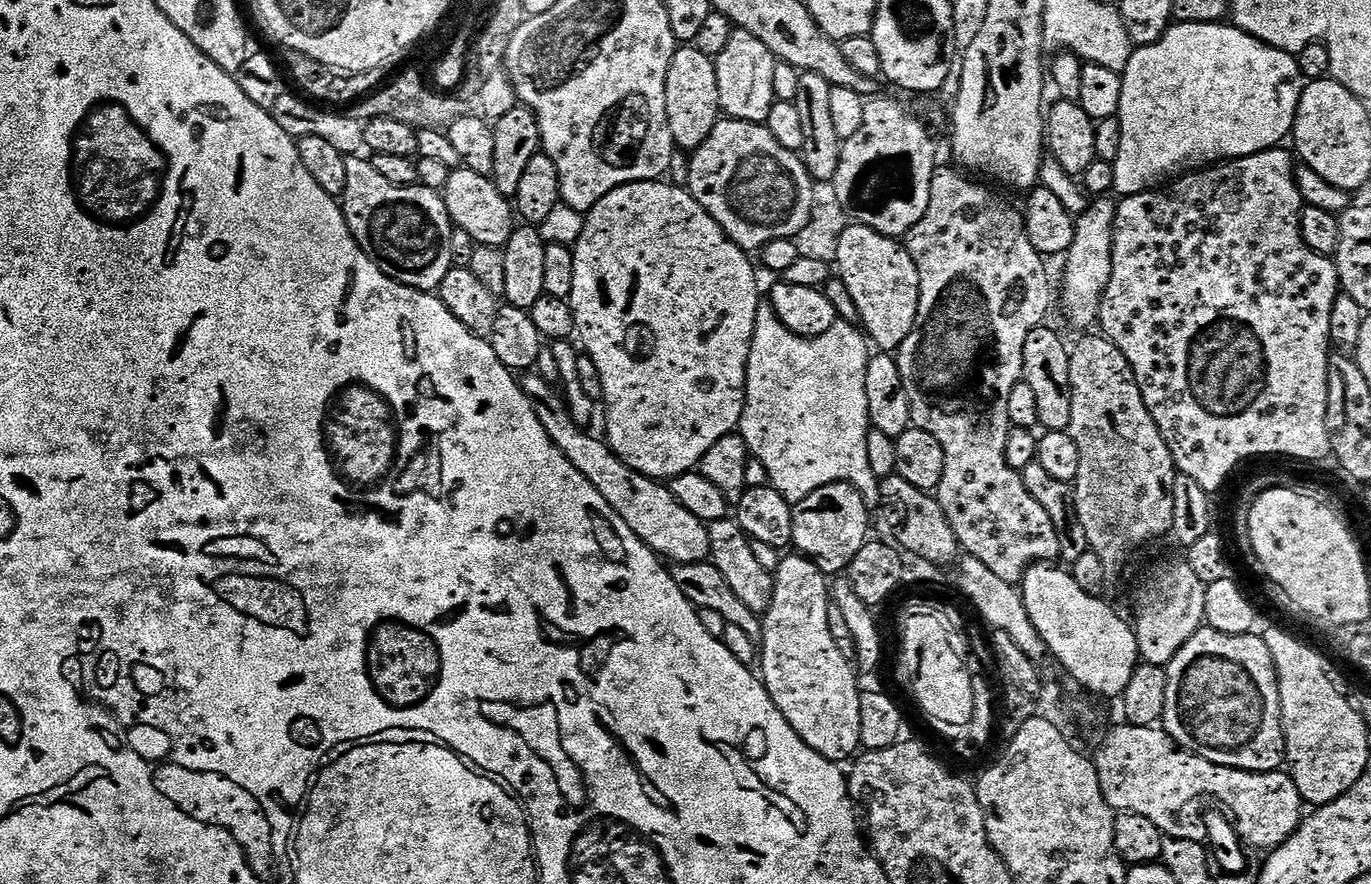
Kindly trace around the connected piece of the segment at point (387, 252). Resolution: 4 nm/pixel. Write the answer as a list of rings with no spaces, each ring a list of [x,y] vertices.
[[[352,154],[344,161],[346,166],[346,190],[342,197],[342,207],[344,209],[344,217],[348,223],[350,234],[358,242],[358,246],[371,260],[380,267],[382,274],[386,274],[390,279],[397,280],[400,284],[405,284],[411,288],[416,288],[419,292],[435,293],[440,287],[442,278],[446,278],[446,274],[454,266],[452,262],[452,230],[453,222],[448,217],[448,211],[444,205],[443,195],[439,191],[436,192],[432,188],[423,188],[423,183],[417,182],[410,186],[398,186],[394,182],[390,182],[390,178],[386,178],[386,174],[379,167],[377,169],[368,160],[363,160],[363,155]]]

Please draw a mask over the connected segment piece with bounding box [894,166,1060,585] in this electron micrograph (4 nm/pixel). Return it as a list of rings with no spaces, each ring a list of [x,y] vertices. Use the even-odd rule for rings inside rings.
[[[937,167],[932,173],[930,182],[930,206],[926,206],[926,214],[922,214],[920,221],[911,228],[906,237],[906,247],[914,266],[918,270],[920,279],[920,315],[918,330],[911,332],[895,353],[894,359],[898,370],[902,374],[902,386],[906,386],[906,394],[910,398],[911,427],[926,430],[926,434],[934,434],[938,442],[942,442],[942,454],[946,454],[946,466],[942,470],[942,482],[934,493],[936,501],[942,506],[954,534],[958,538],[961,549],[967,555],[978,558],[985,566],[990,566],[1002,582],[1019,585],[1023,581],[1025,572],[1037,562],[1056,562],[1060,560],[1058,550],[1058,534],[1054,531],[1054,522],[1046,510],[1034,498],[1028,489],[1025,477],[1017,469],[1008,465],[1008,442],[1013,431],[1010,422],[1010,394],[1014,386],[1021,383],[1024,374],[1024,351],[1026,338],[1035,328],[1041,327],[1052,308],[1052,284],[1048,281],[1048,268],[1044,265],[1045,257],[1036,249],[1034,241],[1028,236],[1026,220],[1008,204],[1003,204],[992,192],[987,192],[980,184],[975,184],[963,171],[955,167]]]

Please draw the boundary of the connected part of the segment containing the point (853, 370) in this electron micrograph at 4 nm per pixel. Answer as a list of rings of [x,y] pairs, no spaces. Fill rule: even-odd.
[[[761,303],[758,310],[758,318],[754,326],[754,338],[750,346],[750,358],[748,359],[748,382],[744,390],[744,413],[740,419],[739,435],[744,437],[744,441],[748,444],[748,451],[753,457],[760,459],[760,464],[764,467],[764,472],[768,475],[767,483],[778,490],[778,494],[782,494],[782,498],[786,498],[788,503],[796,505],[802,502],[810,494],[814,494],[814,490],[818,490],[827,484],[851,484],[857,488],[862,494],[865,504],[875,506],[879,500],[882,500],[882,484],[878,479],[876,481],[876,472],[872,469],[872,460],[868,457],[868,432],[870,433],[870,421],[868,419],[868,399],[866,398],[866,370],[870,359],[869,341],[866,339],[865,333],[861,331],[857,325],[847,324],[846,321],[836,319],[834,326],[830,326],[830,330],[826,330],[826,334],[818,334],[817,336],[795,336],[793,332],[783,324],[776,312],[773,310],[771,303]]]

